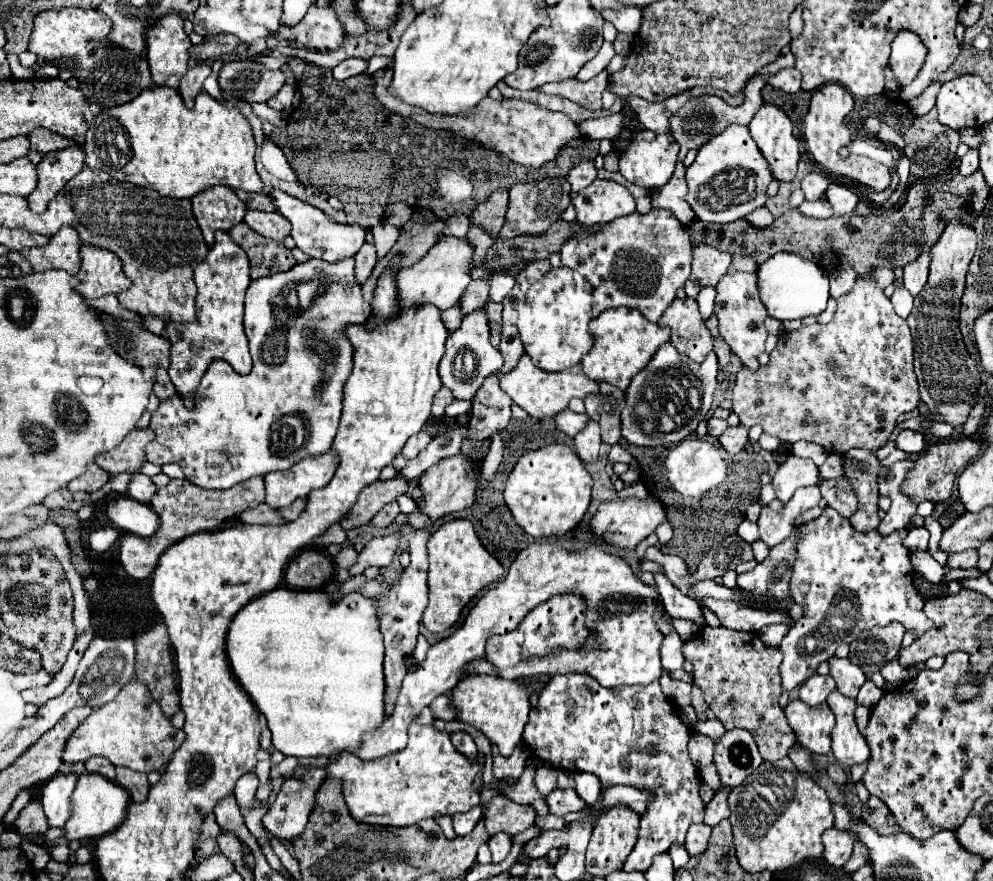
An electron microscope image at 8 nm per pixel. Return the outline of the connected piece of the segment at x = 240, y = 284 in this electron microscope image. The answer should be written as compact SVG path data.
M215 232L215 244L207 258L195 266L195 320L189 324L165 324L165 338L171 340L169 378L177 394L195 394L195 388L213 360L229 362L237 374L251 372L251 354L243 332L243 298L249 284L249 260L243 248L239 248L227 232Z

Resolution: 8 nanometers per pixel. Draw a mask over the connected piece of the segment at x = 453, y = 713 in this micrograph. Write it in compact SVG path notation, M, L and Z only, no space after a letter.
M447 694L435 698L435 702L431 704L431 708L433 708L433 714L439 720L457 720L457 710L451 708L451 702L449 702L449 696Z

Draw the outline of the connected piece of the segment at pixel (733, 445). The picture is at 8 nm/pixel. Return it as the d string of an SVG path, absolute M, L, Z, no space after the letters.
M743 424L733 426L733 428L729 426L717 440L729 454L737 454L747 444L747 428L743 428Z

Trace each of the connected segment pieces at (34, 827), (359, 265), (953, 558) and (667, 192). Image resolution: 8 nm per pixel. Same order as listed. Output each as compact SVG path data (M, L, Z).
M33 800L20 812L13 826L21 836L41 836L47 828L47 818L43 816L43 806Z
M365 244L357 254L355 254L355 282L357 284L365 284L365 280L371 276L371 270L377 262L377 254L375 254L375 246L373 244Z
M965 550L959 554L949 556L949 570L969 570L975 566L977 560L977 550Z
M677 164L677 170L675 170L675 178L671 178L667 184L663 184L661 188L655 188L651 192L651 204L653 208L665 208L665 210L671 210L675 214L675 218L687 226L695 216L691 212L691 208L687 208L687 202L685 202L685 178L677 178L677 176L683 176L681 174L681 164Z

